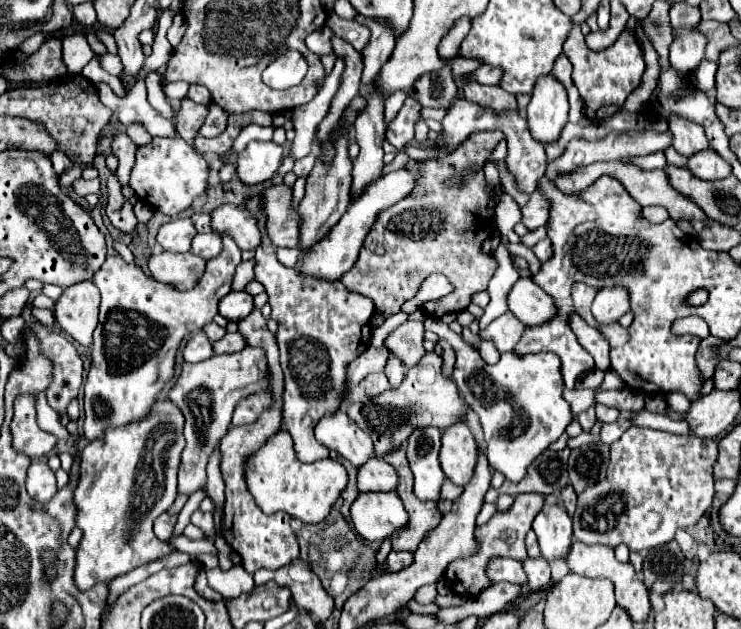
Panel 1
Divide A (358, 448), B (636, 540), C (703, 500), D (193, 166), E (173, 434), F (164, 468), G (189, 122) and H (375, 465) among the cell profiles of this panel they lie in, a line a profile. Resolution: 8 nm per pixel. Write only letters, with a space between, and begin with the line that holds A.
A
B C
D
E F
G
H

